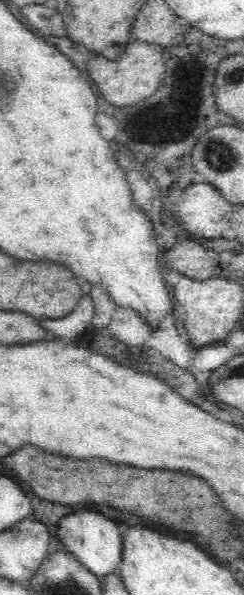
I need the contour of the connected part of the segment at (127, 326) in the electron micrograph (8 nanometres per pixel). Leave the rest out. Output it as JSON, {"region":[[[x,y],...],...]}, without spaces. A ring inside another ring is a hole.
{"region":[[[130,306],[116,308],[108,324],[111,336],[127,346],[142,346],[149,339],[149,325]]]}

